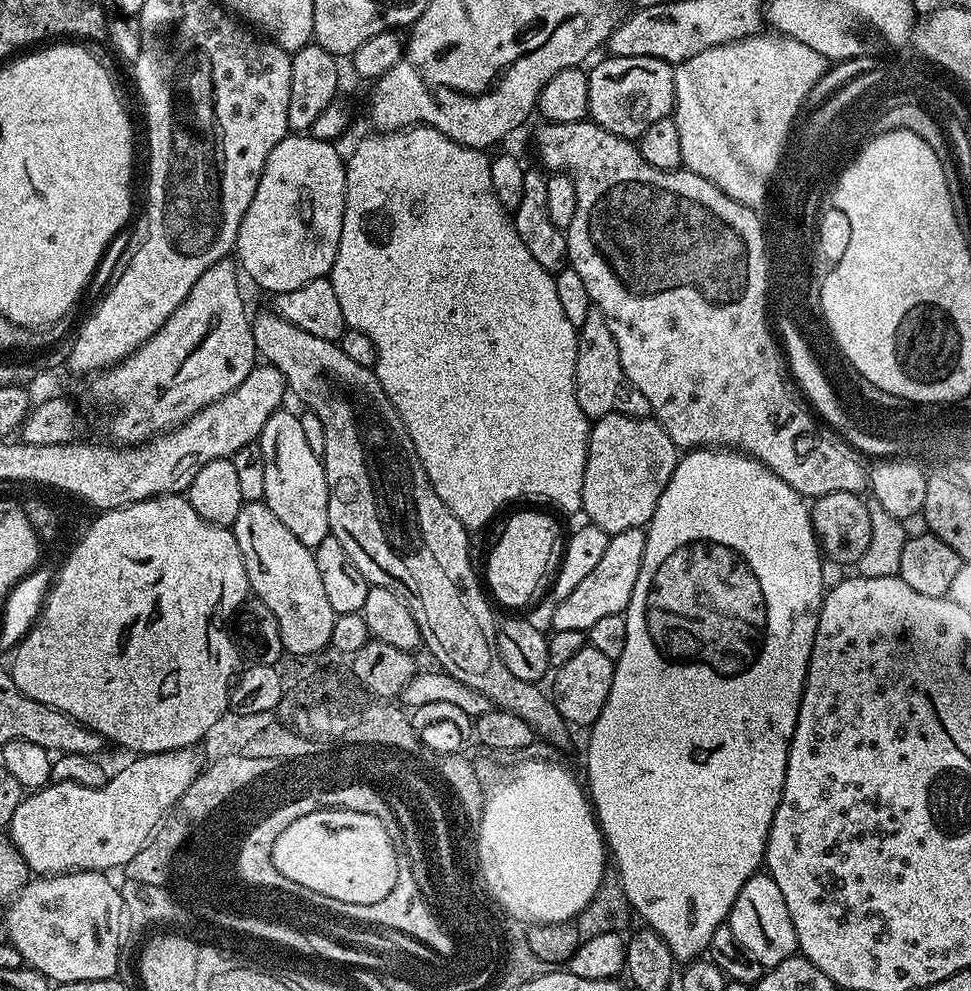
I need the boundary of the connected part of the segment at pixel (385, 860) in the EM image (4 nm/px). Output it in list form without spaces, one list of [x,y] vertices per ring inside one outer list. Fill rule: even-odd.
[[[326,808],[320,812],[306,814],[287,826],[274,842],[272,862],[277,872],[307,890],[317,891],[326,898],[339,902],[370,904],[386,898],[395,886],[398,876],[396,850],[382,819],[375,811],[355,812],[342,808]]]

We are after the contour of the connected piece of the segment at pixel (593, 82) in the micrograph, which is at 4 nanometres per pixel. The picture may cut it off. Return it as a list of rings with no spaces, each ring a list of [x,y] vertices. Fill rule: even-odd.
[[[609,55],[608,60],[593,66],[587,73],[589,80],[588,116],[591,123],[610,130],[610,134],[635,141],[654,122],[672,116],[676,107],[674,68],[658,58]]]

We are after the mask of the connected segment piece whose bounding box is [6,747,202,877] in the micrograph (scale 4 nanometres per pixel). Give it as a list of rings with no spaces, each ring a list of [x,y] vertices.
[[[191,747],[137,755],[117,776],[109,775],[100,788],[49,783],[25,795],[10,818],[6,835],[22,854],[29,873],[37,877],[123,869],[152,839],[162,819],[201,772],[202,760],[196,751]]]

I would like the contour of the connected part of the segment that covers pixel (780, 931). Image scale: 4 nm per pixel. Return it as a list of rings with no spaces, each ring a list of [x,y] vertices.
[[[757,874],[742,886],[738,898],[734,898],[734,906],[730,910],[726,927],[734,930],[738,942],[764,964],[765,969],[778,966],[786,958],[797,955],[796,930],[786,908],[786,898],[782,898],[782,890],[778,890],[778,882],[767,874]]]

